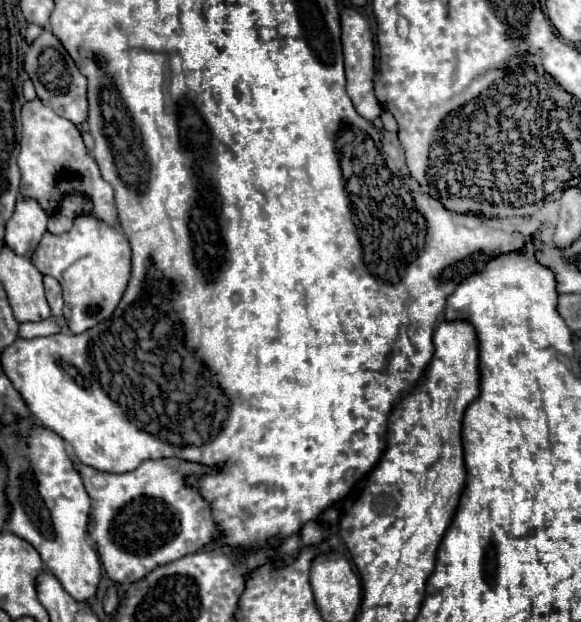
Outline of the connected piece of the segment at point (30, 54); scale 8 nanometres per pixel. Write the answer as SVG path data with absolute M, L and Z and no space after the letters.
M45 29L43 35L25 53L25 71L45 107L53 109L57 115L69 119L75 125L87 119L87 79L79 73L77 65L51 31Z

